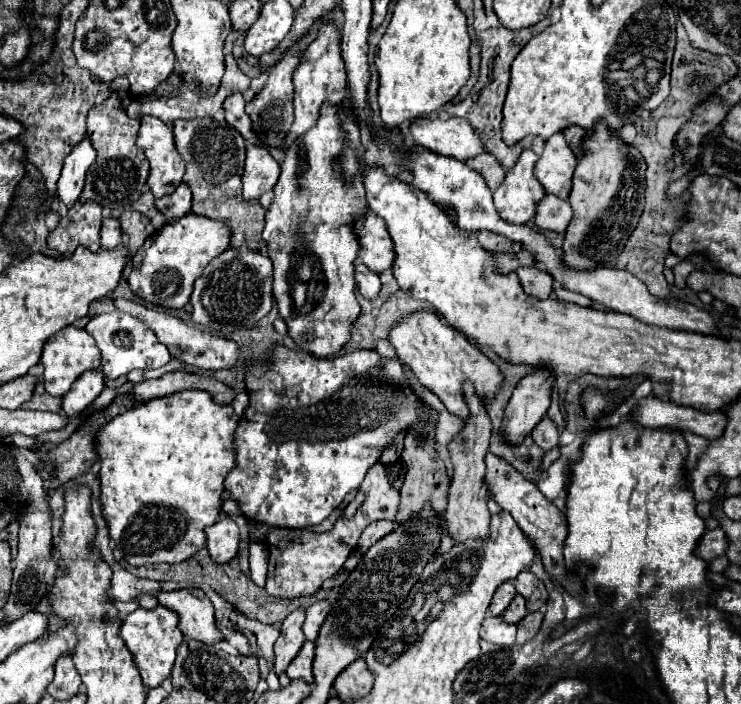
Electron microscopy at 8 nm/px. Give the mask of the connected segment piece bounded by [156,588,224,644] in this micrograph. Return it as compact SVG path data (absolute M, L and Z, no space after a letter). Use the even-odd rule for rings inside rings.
M182 588L174 592L158 592L158 602L178 614L178 626L186 638L204 644L222 642L224 636L216 628L212 602L200 588Z

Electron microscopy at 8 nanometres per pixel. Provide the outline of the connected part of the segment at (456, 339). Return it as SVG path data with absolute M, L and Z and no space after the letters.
M420 308L410 318L390 328L388 342L394 346L400 362L406 364L416 374L420 384L432 390L444 402L450 414L466 420L468 406L462 396L464 382L472 382L478 394L486 398L500 390L504 378L492 360L488 360L462 332L444 322L446 320L442 320L434 310Z

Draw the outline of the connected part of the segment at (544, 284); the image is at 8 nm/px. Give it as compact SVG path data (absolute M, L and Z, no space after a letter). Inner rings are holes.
M530 266L530 268L518 268L516 274L520 278L524 292L528 292L528 296L534 296L538 300L546 300L552 296L554 278L548 272L542 272L536 266Z

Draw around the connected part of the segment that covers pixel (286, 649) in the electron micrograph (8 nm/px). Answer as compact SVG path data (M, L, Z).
M294 610L292 614L286 616L286 620L282 622L280 628L280 638L276 640L274 652L276 652L276 660L274 660L274 670L276 674L284 672L286 666L294 660L294 656L298 654L298 650L304 644L304 634L302 634L302 624L304 624L304 610Z

